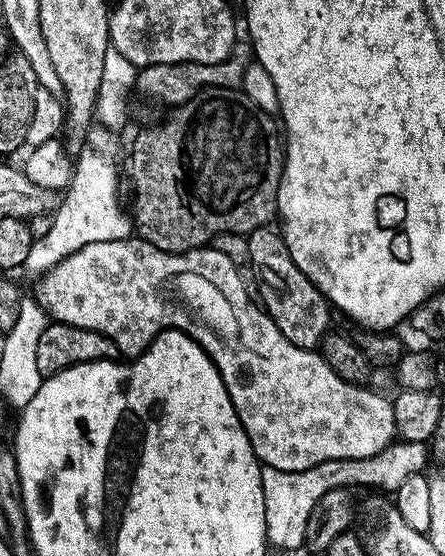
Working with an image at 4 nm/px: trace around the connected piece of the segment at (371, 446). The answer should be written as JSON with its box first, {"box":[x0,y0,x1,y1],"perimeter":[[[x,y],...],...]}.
{"box":[34,236,396,472],"perimeter":[[[132,236],[125,240],[105,240],[101,244],[85,244],[73,256],[61,260],[53,269],[42,275],[38,282],[39,287],[36,288],[34,297],[54,321],[92,330],[105,335],[106,338],[111,338],[116,351],[128,359],[138,358],[163,330],[180,330],[183,334],[188,334],[208,354],[219,370],[221,380],[229,392],[229,400],[233,400],[233,408],[249,436],[249,444],[253,444],[253,452],[263,466],[281,468],[281,472],[301,472],[305,468],[313,468],[325,460],[372,458],[373,455],[379,454],[385,447],[396,441],[395,417],[391,402],[388,399],[383,399],[381,395],[367,390],[371,388],[366,385],[355,386],[352,382],[341,380],[341,376],[337,376],[337,372],[333,372],[333,368],[329,368],[322,353],[315,350],[302,350],[297,348],[297,344],[285,340],[281,328],[277,328],[270,313],[258,301],[252,300],[249,292],[245,292],[245,284],[241,280],[239,270],[233,264],[233,260],[229,260],[229,256],[225,256],[213,248],[200,248],[186,250],[183,254],[170,254],[169,252],[161,252],[161,248],[153,248],[153,244],[149,244],[144,238],[138,236]]]}

